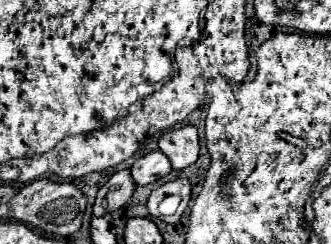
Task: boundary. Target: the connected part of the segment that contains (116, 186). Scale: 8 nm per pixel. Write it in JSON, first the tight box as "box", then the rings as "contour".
{"box":[93,170,135,216],"contour":[[[129,170],[115,172],[107,180],[107,184],[103,184],[101,190],[97,192],[97,198],[93,204],[93,216],[103,216],[105,212],[119,210],[121,206],[127,204],[133,190],[135,190],[135,182],[131,178],[131,172]]]}

